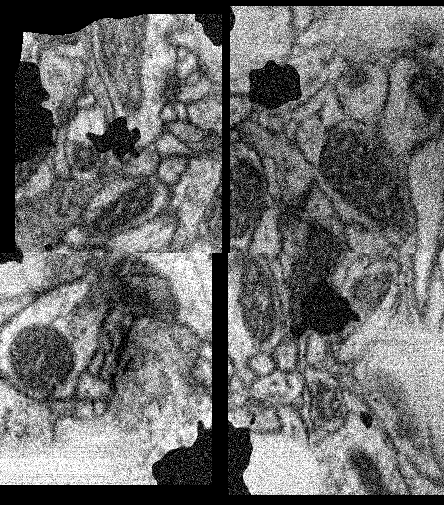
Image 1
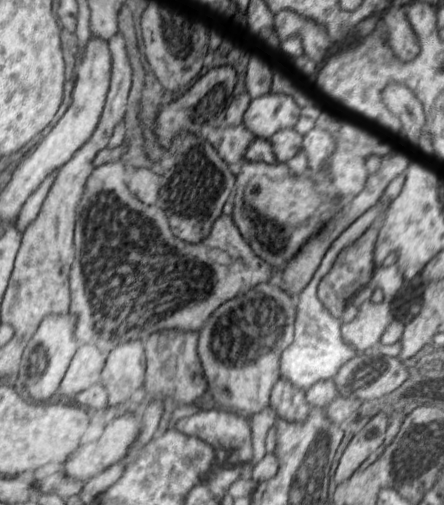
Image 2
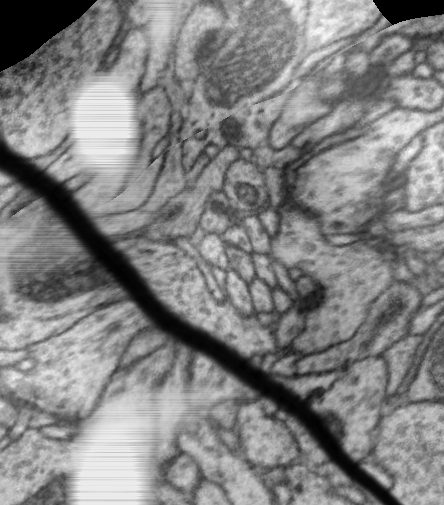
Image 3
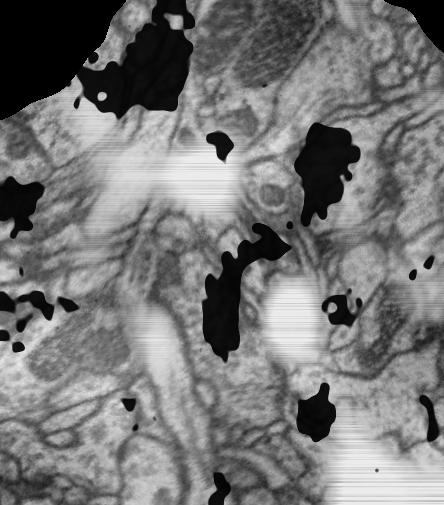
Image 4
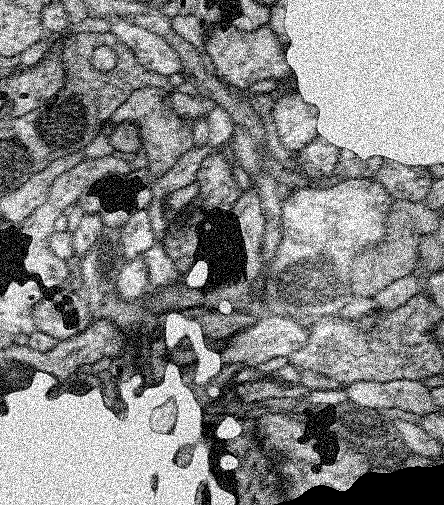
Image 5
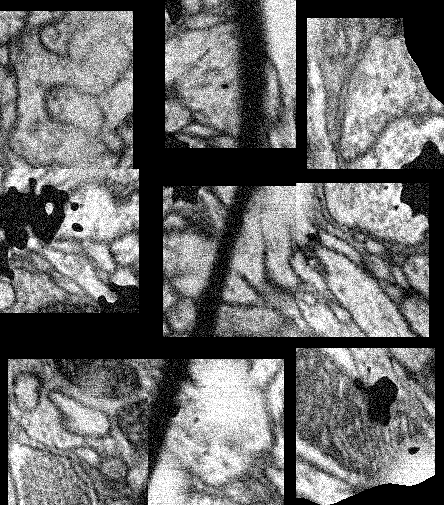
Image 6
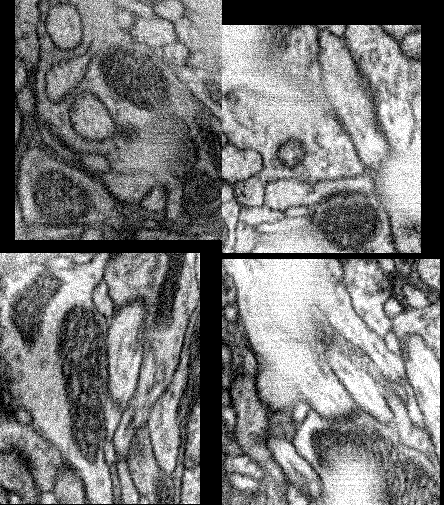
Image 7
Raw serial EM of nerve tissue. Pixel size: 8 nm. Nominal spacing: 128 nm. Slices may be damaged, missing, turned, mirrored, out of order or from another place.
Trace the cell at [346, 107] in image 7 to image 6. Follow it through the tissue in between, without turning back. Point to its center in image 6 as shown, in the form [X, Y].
[3, 87]

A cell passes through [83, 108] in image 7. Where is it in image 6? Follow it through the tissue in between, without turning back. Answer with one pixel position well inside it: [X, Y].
[83, 420]

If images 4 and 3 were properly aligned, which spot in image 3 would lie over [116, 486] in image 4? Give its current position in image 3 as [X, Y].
[90, 412]

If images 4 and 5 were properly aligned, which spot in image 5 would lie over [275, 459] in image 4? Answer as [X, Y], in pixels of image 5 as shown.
[220, 57]

